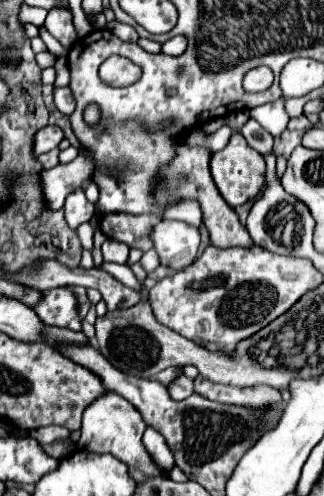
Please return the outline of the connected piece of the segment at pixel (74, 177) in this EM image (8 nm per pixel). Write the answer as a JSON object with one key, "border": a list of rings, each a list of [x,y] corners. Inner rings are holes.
{"border":[[[78,156],[68,164],[58,164],[38,174],[44,202],[48,204],[50,210],[60,210],[64,206],[66,196],[92,176],[92,170],[94,170],[92,164],[94,162],[90,158]]]}

